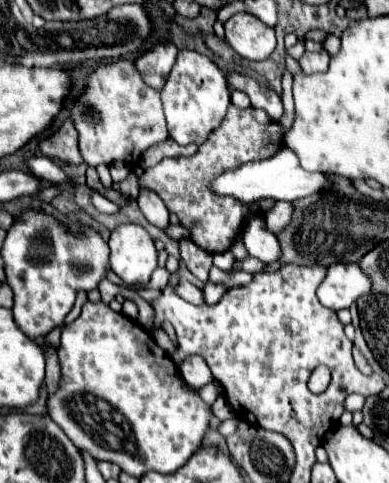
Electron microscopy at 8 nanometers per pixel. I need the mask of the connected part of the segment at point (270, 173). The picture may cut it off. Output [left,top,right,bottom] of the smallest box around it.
[212,147,332,205]

